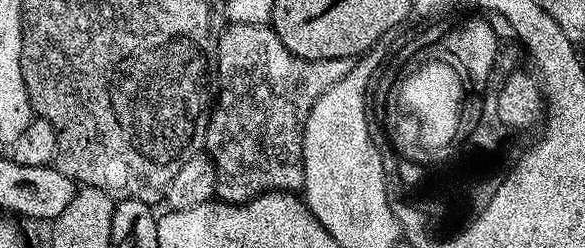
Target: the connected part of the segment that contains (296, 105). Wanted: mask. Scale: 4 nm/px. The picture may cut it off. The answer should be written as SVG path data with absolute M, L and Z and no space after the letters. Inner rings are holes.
M227 23L226 28L222 32L220 38L220 46L218 47L218 82L216 85L216 107L210 113L210 125L206 131L206 147L208 153L218 173L216 174L216 182L218 190L217 199L226 201L227 204L247 204L250 200L254 200L258 196L263 196L266 192L292 192L297 193L304 182L304 166L302 165L302 135L304 134L304 126L308 114L312 110L312 106L316 102L316 98L320 98L320 94L324 94L324 90L328 90L332 86L336 86L336 82L340 82L340 78L344 78L344 74L348 74L354 69L354 60L344 58L328 58L327 60L305 60L296 54L292 54L288 50L288 46L284 46L284 42L280 42L280 38L275 34L273 27L266 24L232 24Z

